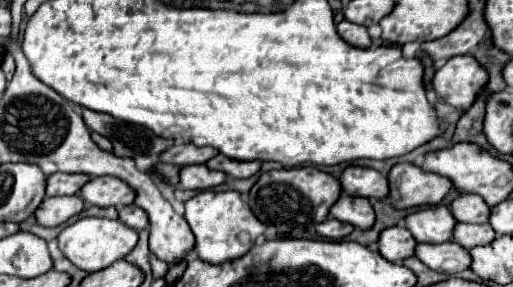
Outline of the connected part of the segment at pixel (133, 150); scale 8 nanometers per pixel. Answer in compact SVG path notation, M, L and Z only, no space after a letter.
M82 109L82 117L88 129L108 137L114 145L114 153L120 157L130 157L138 163L142 171L158 161L158 155L174 145L172 139L156 137L150 129L118 121L106 113Z

